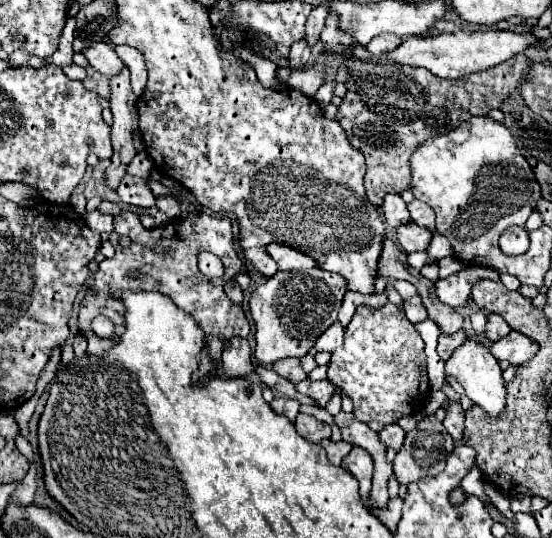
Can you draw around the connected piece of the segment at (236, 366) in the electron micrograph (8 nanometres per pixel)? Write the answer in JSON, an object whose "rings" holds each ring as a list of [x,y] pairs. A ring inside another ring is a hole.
{"rings":[[[229,338],[223,348],[223,372],[225,376],[239,376],[239,374],[251,374],[251,350],[247,340],[243,338]]]}

